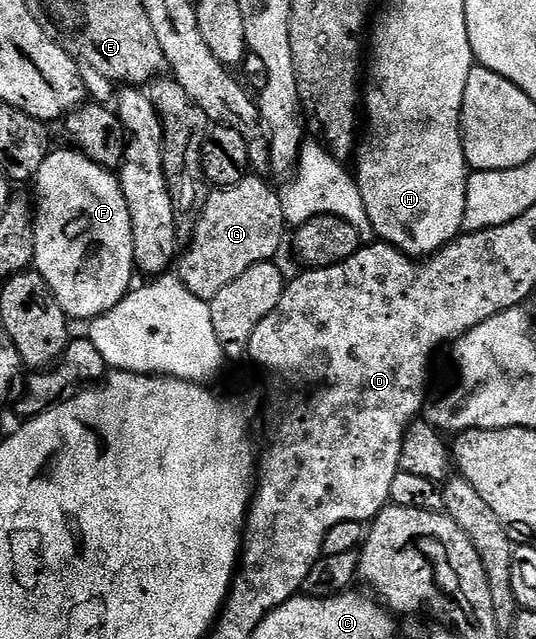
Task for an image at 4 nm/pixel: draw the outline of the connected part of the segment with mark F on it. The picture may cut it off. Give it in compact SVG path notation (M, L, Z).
M63 146L57 150L49 151L46 162L42 162L42 166L38 170L34 181L36 187L36 200L34 199L34 258L32 259L35 271L39 272L40 277L47 282L50 290L54 294L54 298L58 302L58 306L62 306L62 310L73 321L84 320L83 322L91 322L97 316L104 316L114 306L118 306L118 302L122 302L122 298L128 295L133 287L134 269L134 234L132 233L132 223L130 222L130 210L126 206L126 198L120 189L120 181L109 169L98 166L90 158L86 158L81 152L73 150L71 147Z

